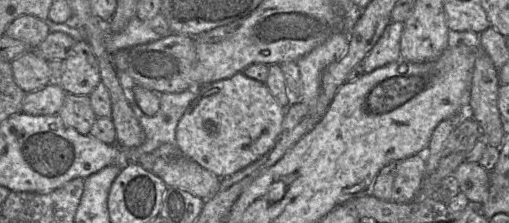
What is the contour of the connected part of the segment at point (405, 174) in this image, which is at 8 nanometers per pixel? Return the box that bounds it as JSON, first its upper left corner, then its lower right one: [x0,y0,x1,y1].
[392,155,424,204]

